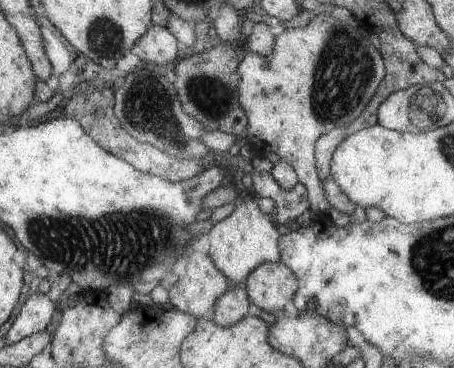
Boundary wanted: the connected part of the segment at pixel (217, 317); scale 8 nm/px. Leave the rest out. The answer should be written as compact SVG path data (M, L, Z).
M236 284L233 289L226 289L226 292L218 297L212 321L223 327L235 325L247 315L249 304L244 285Z

